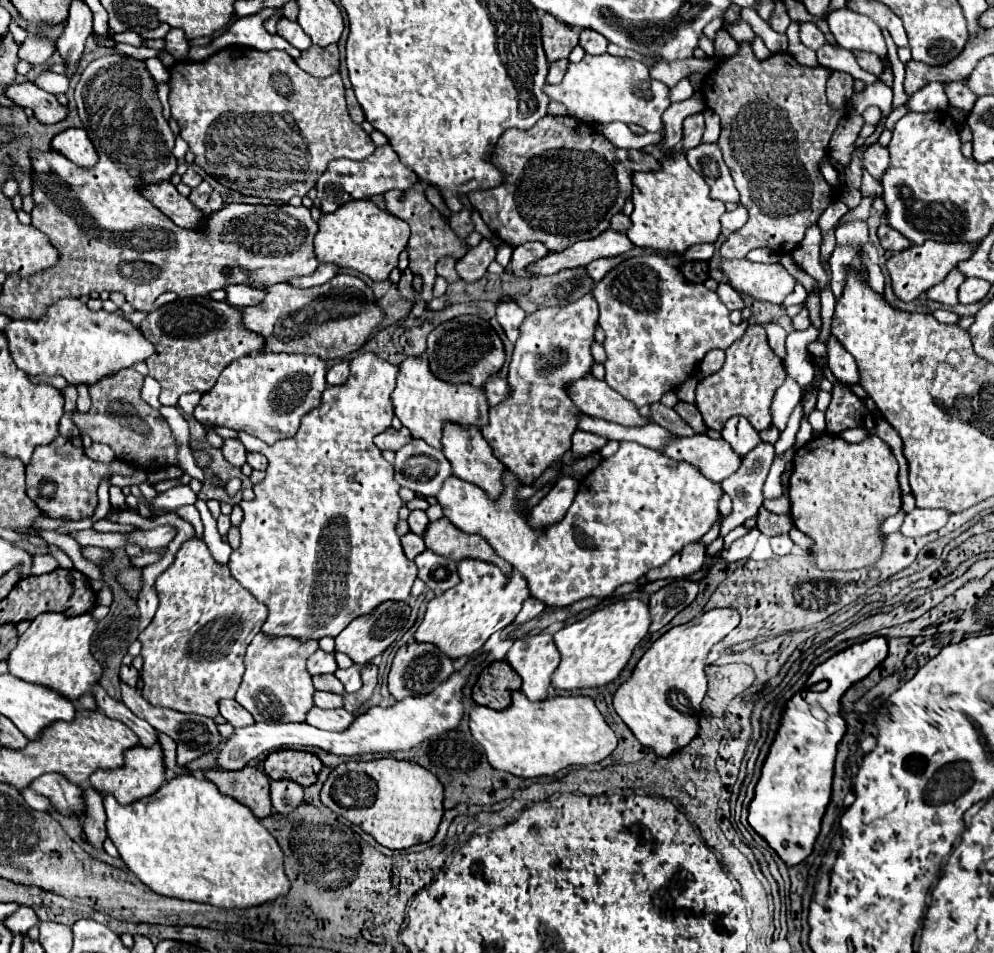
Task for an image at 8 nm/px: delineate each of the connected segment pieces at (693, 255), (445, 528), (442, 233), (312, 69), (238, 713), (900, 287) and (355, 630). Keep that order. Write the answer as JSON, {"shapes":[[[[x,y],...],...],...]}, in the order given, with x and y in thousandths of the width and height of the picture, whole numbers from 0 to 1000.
{"shapes":[[[[708,256],[708,258],[698,258],[692,267],[688,267],[688,271],[684,271],[686,275],[690,273],[714,273],[718,269],[718,256]]],[[[443,544],[439,548],[431,550],[431,556],[427,560],[427,569],[429,575],[433,575],[435,579],[449,583],[459,590],[467,588],[467,586],[479,586],[479,588],[487,588],[487,590],[495,590],[501,596],[505,596],[507,600],[513,600],[513,592],[503,586],[493,573],[491,569],[481,562],[481,560],[469,560],[463,554],[459,554],[455,548],[451,548],[451,544]]],[[[421,191],[410,199],[390,199],[386,204],[386,212],[388,212],[388,222],[410,233],[410,237],[414,239],[414,248],[412,248],[412,254],[408,258],[410,281],[412,281],[414,288],[425,292],[425,313],[427,313],[427,317],[433,317],[437,294],[439,294],[439,283],[437,283],[439,275],[447,269],[455,269],[457,273],[463,273],[471,264],[471,258],[465,256],[463,250],[457,243],[453,243],[451,235],[445,231],[443,222],[429,210],[427,193]]],[[[338,46],[328,48],[328,50],[312,48],[310,52],[302,57],[298,67],[312,80],[328,82],[332,78],[338,78],[340,76],[340,48]]],[[[225,735],[225,737],[221,737],[221,749],[223,749],[235,764],[245,764],[245,762],[256,760],[254,749],[252,749],[245,741],[241,741],[237,735]]],[[[930,254],[928,258],[915,258],[909,264],[901,264],[893,275],[893,285],[897,290],[897,302],[899,308],[909,315],[909,317],[918,317],[922,315],[926,308],[930,308],[932,304],[936,304],[938,300],[946,298],[966,275],[974,273],[978,269],[978,264],[982,262],[984,256],[972,256],[972,254]]],[[[386,632],[384,636],[374,640],[374,644],[368,644],[366,648],[358,648],[358,653],[350,655],[338,667],[338,682],[346,684],[358,697],[366,699],[366,697],[374,695],[380,686],[390,682],[398,672],[404,669],[404,665],[408,663],[410,648],[412,648],[412,636],[408,632]]]]}

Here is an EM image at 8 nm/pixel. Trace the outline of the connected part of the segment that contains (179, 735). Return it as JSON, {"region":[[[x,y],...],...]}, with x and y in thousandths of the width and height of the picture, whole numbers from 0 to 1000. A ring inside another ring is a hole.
{"region":[[[121,716],[122,730],[125,735],[125,739],[139,751],[139,753],[145,753],[147,758],[151,758],[159,768],[165,768],[169,770],[177,781],[179,781],[179,791],[177,791],[177,800],[179,804],[187,804],[189,800],[217,787],[221,781],[223,781],[223,772],[215,760],[213,753],[205,753],[205,751],[199,751],[199,749],[185,749],[185,747],[175,747],[171,743],[157,743],[157,741],[151,741],[143,728],[141,728],[141,722],[131,722],[127,720],[125,716]]]}

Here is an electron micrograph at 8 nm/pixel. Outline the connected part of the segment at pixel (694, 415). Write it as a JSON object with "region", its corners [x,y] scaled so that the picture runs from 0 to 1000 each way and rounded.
{"region":[[[682,422],[680,426],[678,426],[678,430],[698,449],[698,453],[700,455],[710,455],[710,445],[708,445],[708,441],[706,441],[706,437],[704,437],[704,432],[702,432],[702,428],[698,426],[698,424],[690,424],[690,422]]]}

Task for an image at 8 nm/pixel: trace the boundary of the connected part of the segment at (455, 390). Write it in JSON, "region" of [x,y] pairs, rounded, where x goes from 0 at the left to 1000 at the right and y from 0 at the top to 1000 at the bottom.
{"region":[[[410,376],[404,380],[400,403],[398,403],[398,409],[394,411],[394,422],[396,422],[396,434],[402,439],[404,447],[412,451],[414,460],[423,460],[441,472],[445,472],[443,460],[449,443],[457,443],[467,449],[473,449],[473,447],[485,449],[491,445],[491,422],[487,418],[487,409],[471,403],[455,405],[455,403],[443,401],[431,388],[431,380],[425,376]]]}

